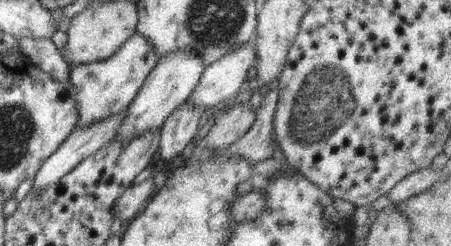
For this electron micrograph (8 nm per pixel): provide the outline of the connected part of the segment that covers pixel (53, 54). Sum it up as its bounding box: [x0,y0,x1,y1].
[18,37,70,81]

